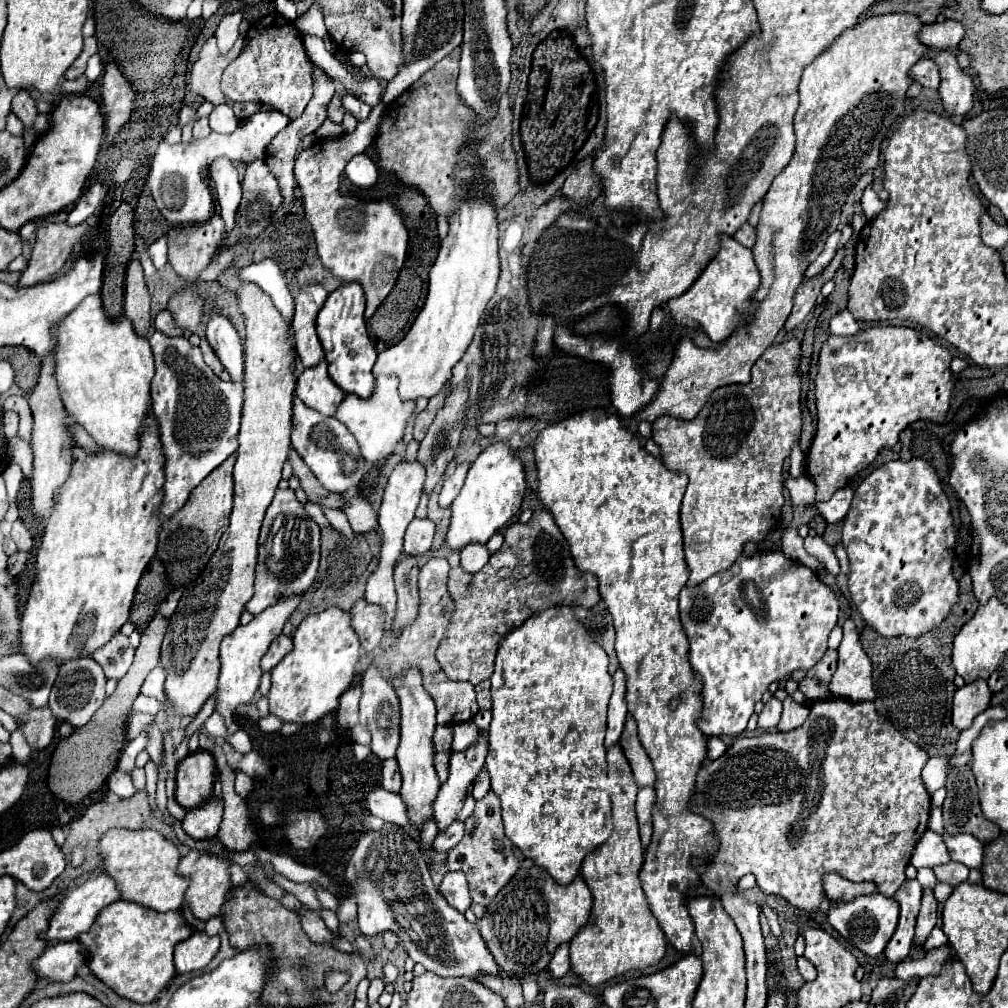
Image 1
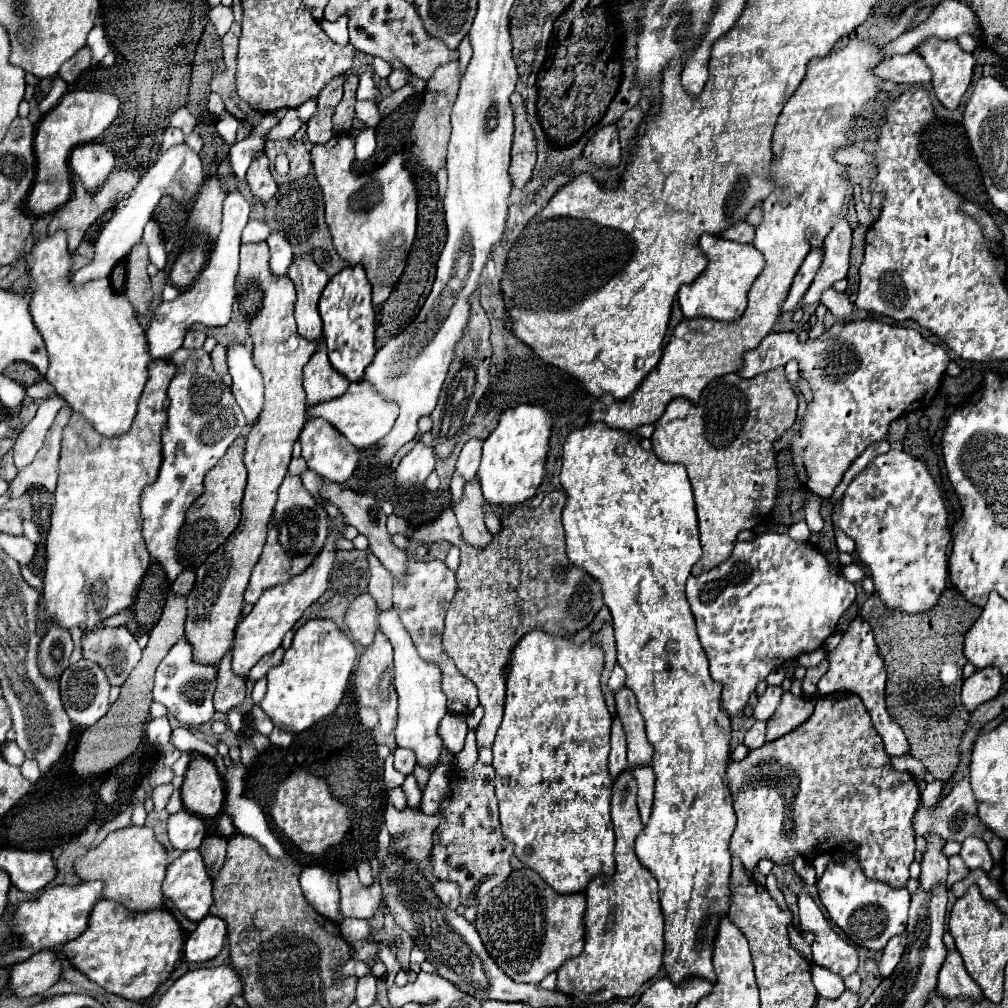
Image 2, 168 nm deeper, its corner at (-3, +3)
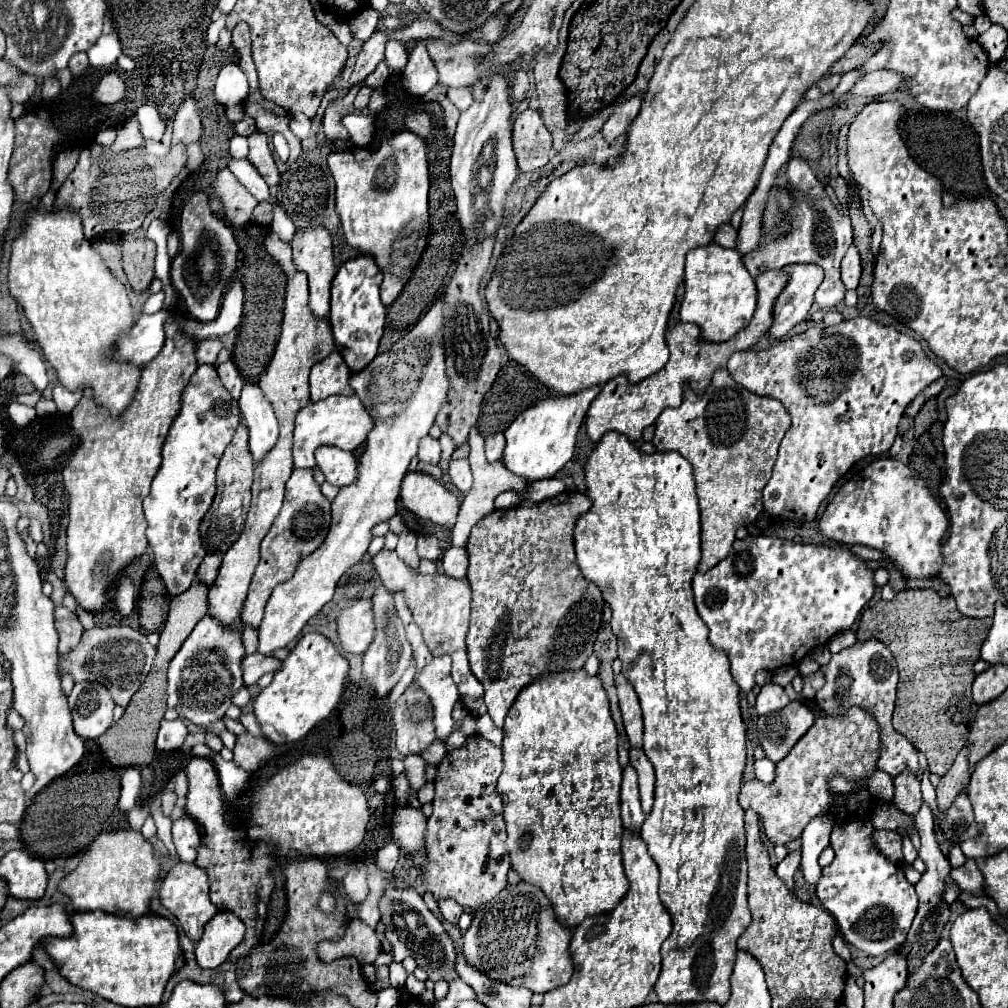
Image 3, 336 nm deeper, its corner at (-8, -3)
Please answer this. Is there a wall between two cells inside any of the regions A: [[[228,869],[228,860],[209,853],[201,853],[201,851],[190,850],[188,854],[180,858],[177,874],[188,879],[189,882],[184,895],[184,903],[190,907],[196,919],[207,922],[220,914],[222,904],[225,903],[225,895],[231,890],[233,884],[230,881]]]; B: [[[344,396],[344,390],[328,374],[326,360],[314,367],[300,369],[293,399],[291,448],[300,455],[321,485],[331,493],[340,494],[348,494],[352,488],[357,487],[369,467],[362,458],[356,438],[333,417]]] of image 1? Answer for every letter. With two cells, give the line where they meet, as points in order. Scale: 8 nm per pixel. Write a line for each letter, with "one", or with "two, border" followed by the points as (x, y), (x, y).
A: one
B: two, border (295, 396), (312, 409), (332, 417)

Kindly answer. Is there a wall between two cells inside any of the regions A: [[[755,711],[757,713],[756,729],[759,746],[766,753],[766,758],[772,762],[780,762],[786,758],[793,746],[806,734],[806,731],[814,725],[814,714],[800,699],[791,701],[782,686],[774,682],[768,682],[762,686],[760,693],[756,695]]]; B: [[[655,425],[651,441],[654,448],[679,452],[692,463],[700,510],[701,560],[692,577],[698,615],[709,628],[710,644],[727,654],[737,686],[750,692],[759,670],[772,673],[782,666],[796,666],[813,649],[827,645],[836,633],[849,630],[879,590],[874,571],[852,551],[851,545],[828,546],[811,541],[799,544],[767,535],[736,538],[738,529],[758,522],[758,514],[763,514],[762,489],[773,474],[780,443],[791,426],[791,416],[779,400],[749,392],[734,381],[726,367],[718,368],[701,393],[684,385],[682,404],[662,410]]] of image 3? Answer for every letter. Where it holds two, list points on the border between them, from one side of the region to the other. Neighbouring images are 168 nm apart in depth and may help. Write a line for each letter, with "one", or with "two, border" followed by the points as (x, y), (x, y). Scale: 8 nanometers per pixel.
A: two, border (790, 700), (780, 709), (757, 715)
B: two, border (736, 538), (732, 542), (730, 550), (722, 559), (710, 569), (697, 572)

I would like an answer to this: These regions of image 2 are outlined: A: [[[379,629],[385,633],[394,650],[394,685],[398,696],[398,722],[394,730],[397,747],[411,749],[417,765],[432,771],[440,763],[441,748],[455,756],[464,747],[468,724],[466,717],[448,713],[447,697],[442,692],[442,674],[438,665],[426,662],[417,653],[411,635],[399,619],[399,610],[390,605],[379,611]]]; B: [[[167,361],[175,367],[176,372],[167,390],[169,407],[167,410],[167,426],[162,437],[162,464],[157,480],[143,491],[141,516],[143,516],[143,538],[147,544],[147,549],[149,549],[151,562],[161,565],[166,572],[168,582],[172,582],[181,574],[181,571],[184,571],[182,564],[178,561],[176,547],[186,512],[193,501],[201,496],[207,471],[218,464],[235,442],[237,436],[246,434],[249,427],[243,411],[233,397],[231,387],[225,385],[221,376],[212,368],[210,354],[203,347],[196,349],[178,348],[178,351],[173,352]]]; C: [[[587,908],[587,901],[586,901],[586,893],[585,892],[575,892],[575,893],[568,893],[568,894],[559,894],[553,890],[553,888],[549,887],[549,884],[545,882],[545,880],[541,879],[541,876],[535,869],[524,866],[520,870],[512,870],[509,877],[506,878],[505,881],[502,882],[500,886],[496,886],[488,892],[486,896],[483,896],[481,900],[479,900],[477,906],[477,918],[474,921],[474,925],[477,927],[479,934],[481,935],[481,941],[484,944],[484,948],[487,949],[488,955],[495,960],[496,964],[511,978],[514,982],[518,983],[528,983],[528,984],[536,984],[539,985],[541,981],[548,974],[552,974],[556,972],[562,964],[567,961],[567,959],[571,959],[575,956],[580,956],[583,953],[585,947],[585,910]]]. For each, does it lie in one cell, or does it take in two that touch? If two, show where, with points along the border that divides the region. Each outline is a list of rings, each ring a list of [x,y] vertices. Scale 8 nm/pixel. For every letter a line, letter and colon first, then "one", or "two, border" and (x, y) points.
A: two, border (448, 713), (440, 720), (437, 727), (437, 734), (442, 747)
B: one
C: one

